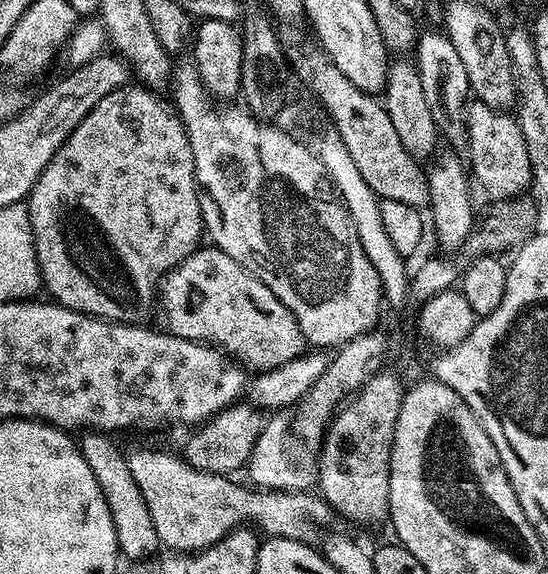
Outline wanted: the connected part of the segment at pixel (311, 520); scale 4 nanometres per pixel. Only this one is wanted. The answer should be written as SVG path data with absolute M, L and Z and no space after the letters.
M136 449L133 453L129 452L127 458L130 475L134 475L134 483L138 483L138 491L142 491L146 507L150 507L150 519L154 519L154 531L161 546L180 555L195 555L202 549L208 549L233 529L243 526L247 517L304 517L308 525L324 525L334 517L332 508L324 502L324 498L312 491L257 491L247 484L244 486L232 481L236 479L231 476L198 470L183 456L175 457L164 449Z

